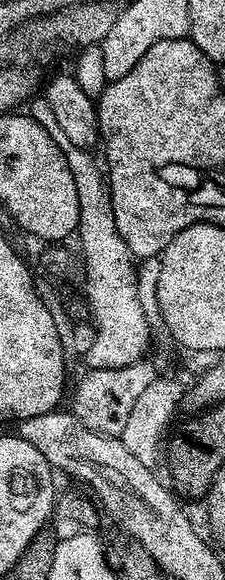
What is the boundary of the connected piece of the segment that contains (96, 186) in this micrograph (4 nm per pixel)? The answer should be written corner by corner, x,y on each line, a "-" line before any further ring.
42,98
30,100
31,118
37,120
41,129
53,137
56,145
63,150
65,161
73,173
73,185
77,185
77,205
79,206
79,225
77,228
77,240
83,250
83,267
87,270
87,291
85,298
91,307
141,307
141,301
137,301
137,263
131,250
125,245
121,233
117,233
117,225
113,217
113,205
111,204
111,188
108,187
104,172
91,160
90,150
73,145
65,132
55,123
53,113
47,109
46,102

